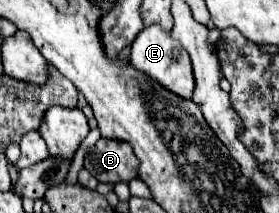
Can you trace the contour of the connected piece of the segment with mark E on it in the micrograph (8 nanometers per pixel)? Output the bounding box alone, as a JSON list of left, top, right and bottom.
[129,26,195,100]

